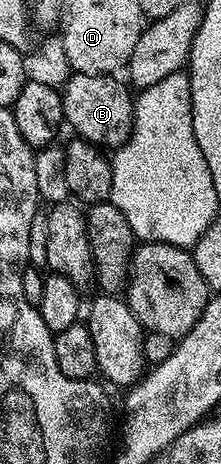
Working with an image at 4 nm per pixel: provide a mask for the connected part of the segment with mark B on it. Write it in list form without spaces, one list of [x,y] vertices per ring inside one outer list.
[[[72,73],[62,87],[64,96],[64,118],[67,126],[73,127],[75,134],[88,143],[95,143],[97,147],[104,149],[118,149],[128,141],[132,135],[132,122],[136,117],[136,104],[133,92],[129,84],[123,79],[116,79],[115,74],[111,75],[77,75]]]

